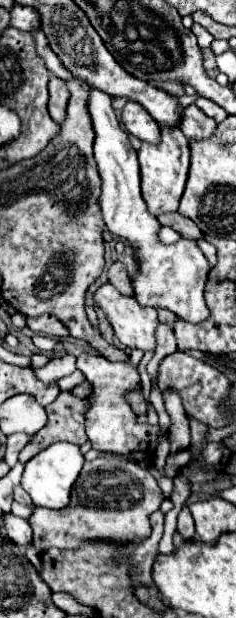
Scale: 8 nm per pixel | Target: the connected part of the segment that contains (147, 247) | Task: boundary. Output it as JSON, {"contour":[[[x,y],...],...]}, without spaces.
{"contour":[[[92,88],[88,98],[88,110],[94,122],[94,160],[98,174],[102,178],[100,210],[106,228],[122,238],[132,248],[132,258],[136,262],[136,274],[132,276],[134,298],[144,308],[166,308],[190,324],[204,322],[210,312],[204,300],[204,286],[208,280],[208,260],[194,240],[178,240],[176,244],[164,244],[158,238],[162,224],[146,208],[140,192],[140,166],[136,150],[128,140],[128,132],[122,128],[120,120],[112,110],[112,98],[96,88]]]}

